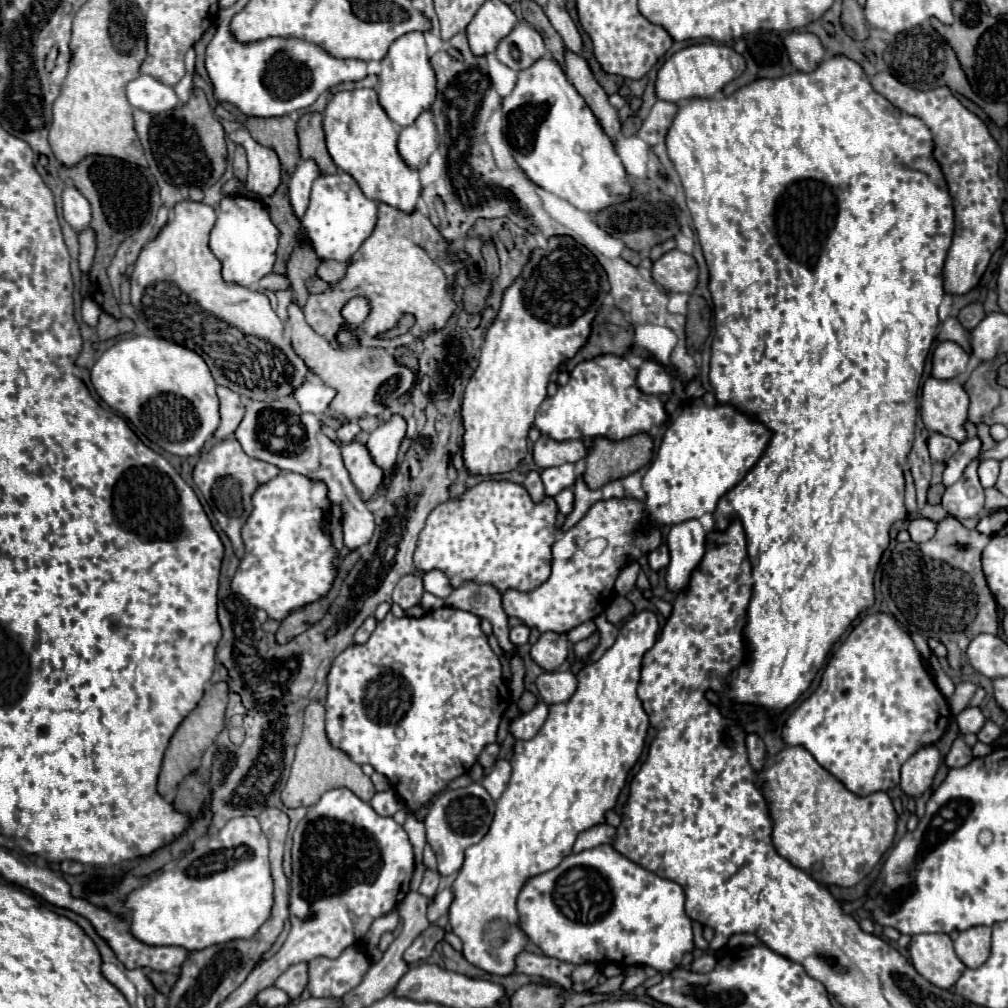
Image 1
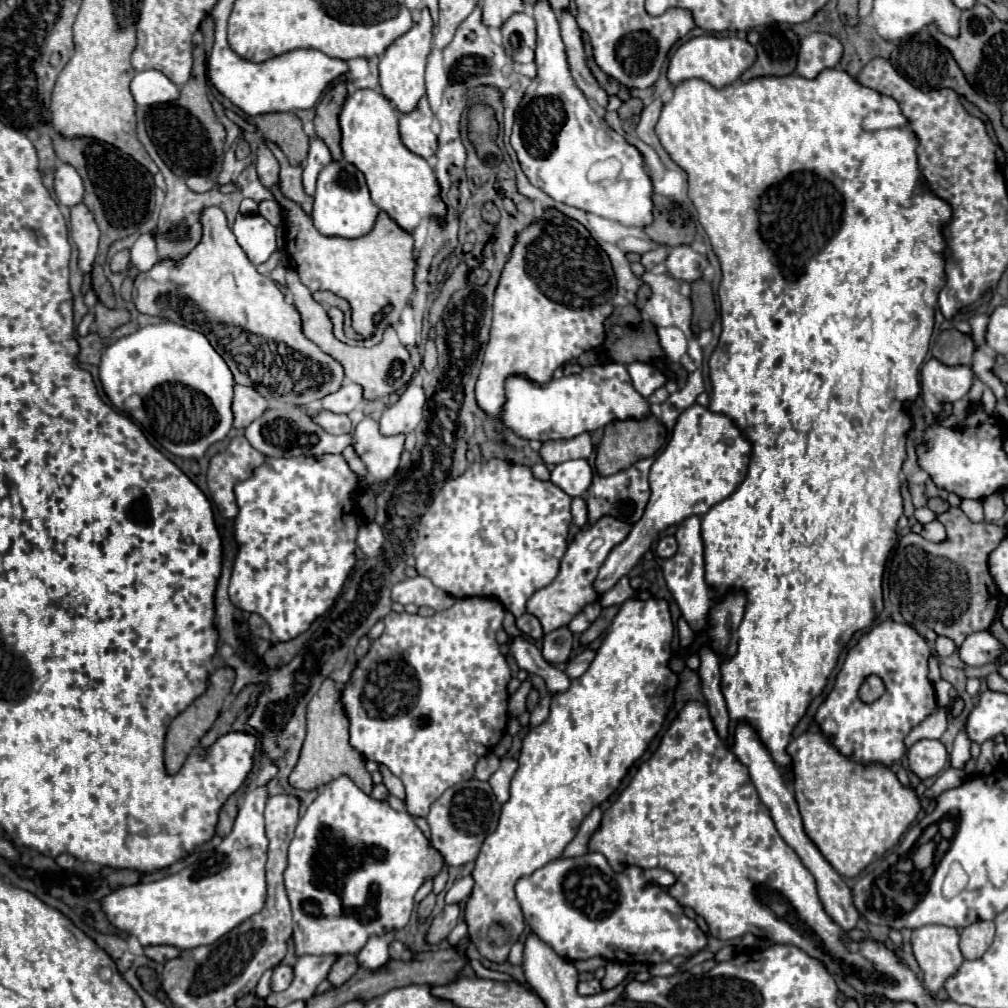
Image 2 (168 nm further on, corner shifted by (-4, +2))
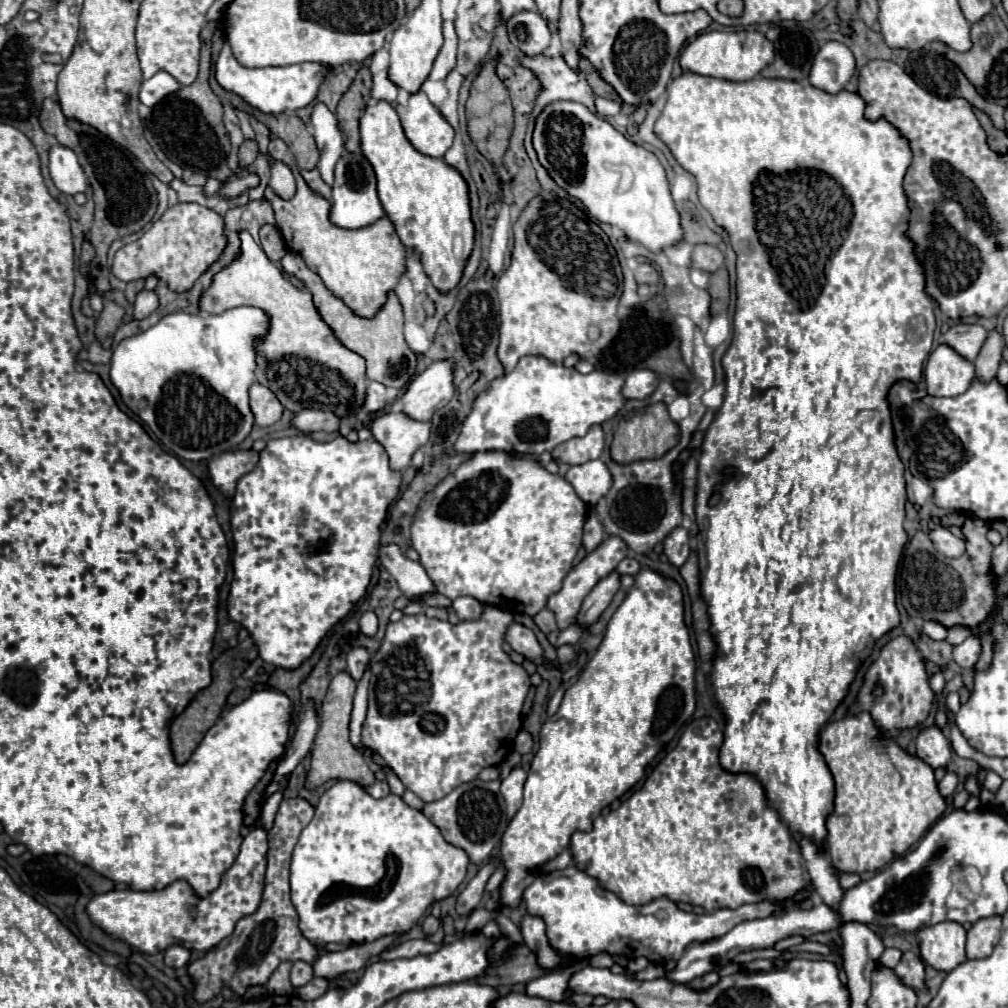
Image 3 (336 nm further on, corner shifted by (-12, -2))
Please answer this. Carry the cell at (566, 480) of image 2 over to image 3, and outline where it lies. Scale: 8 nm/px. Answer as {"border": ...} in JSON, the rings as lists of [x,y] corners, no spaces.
{"border":[[[600,459],[570,467],[566,479],[572,483],[578,497],[588,505],[596,505],[608,493],[612,483],[612,475]]]}

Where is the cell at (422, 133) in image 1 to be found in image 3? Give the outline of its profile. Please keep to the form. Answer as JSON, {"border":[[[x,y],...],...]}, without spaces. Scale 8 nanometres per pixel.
{"border":[[[422,91],[412,93],[406,105],[396,105],[396,111],[406,137],[420,153],[428,157],[444,157],[452,145],[454,129]]]}

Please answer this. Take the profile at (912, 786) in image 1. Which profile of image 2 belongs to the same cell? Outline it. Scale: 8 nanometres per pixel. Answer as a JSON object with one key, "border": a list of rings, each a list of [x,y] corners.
{"border":[[[922,739],[908,749],[908,765],[910,771],[922,781],[938,775],[948,761],[948,753],[944,745],[936,739]]]}

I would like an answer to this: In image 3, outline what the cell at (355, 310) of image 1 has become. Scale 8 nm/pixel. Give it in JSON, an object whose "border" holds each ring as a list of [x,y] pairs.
{"border":[[[288,251],[282,257],[282,267],[286,269],[286,273],[296,275],[300,281],[304,281],[304,285],[312,291],[316,309],[320,311],[322,319],[332,327],[332,331],[336,333],[336,337],[348,349],[356,351],[358,355],[362,355],[366,359],[368,379],[380,381],[386,387],[396,387],[396,389],[404,387],[412,379],[414,367],[416,367],[416,357],[414,357],[414,351],[404,341],[404,311],[402,311],[402,305],[400,305],[400,301],[398,301],[398,297],[396,297],[394,291],[388,293],[388,299],[382,305],[382,309],[372,319],[366,319],[366,317],[354,315],[354,311],[350,311],[350,307],[346,307],[342,303],[342,299],[338,299],[336,295],[332,295],[332,291],[326,289],[326,285],[322,283],[322,279],[314,271],[310,271],[306,267],[306,263],[302,261],[302,257],[298,253]]]}

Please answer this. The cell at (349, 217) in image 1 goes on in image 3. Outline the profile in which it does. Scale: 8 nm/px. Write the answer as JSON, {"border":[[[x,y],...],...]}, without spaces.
{"border":[[[360,151],[342,155],[336,165],[336,181],[332,185],[332,223],[342,229],[362,229],[380,217],[384,217],[384,209],[376,193],[376,175],[370,161]]]}

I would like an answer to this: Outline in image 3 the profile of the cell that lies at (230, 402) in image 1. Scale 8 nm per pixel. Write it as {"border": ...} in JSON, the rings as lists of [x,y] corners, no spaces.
{"border":[[[254,383],[250,387],[250,407],[256,417],[256,425],[262,425],[262,427],[274,425],[284,413],[284,407],[282,403],[278,403],[276,395],[260,383]]]}

